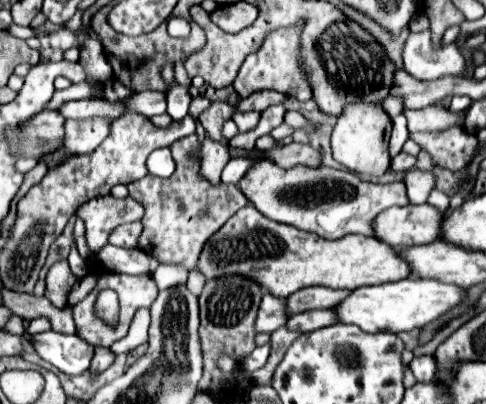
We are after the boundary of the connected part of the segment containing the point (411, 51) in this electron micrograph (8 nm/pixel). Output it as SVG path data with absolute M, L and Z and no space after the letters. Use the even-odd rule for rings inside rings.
M430 32L410 34L404 46L404 66L410 76L418 80L438 80L442 76L462 76L468 68L468 60L460 54L456 44L448 44L442 50L430 48Z

